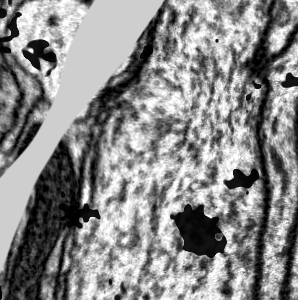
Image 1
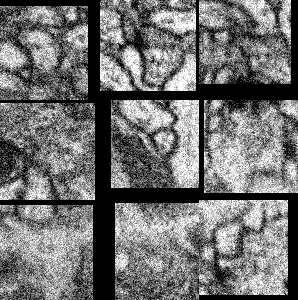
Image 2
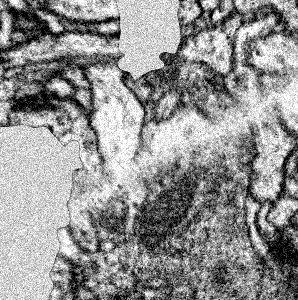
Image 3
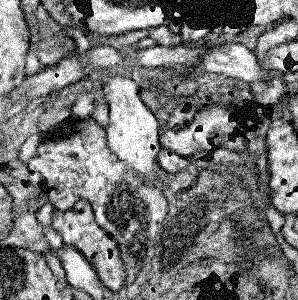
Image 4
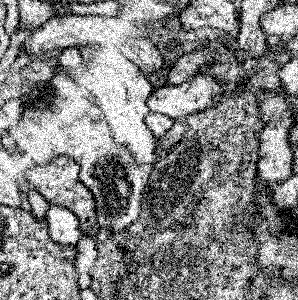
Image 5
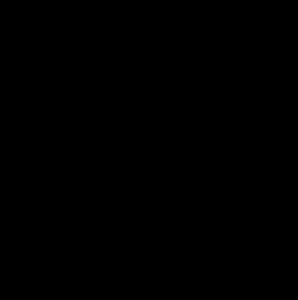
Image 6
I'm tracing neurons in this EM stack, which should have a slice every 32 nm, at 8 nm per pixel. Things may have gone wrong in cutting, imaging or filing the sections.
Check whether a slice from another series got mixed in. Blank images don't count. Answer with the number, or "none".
1

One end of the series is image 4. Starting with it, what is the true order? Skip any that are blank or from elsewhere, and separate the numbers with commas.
4, 3, 5, 2

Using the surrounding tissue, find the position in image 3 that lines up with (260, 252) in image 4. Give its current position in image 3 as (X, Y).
(229, 248)

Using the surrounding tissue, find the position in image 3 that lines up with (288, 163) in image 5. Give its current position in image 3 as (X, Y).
(279, 188)

